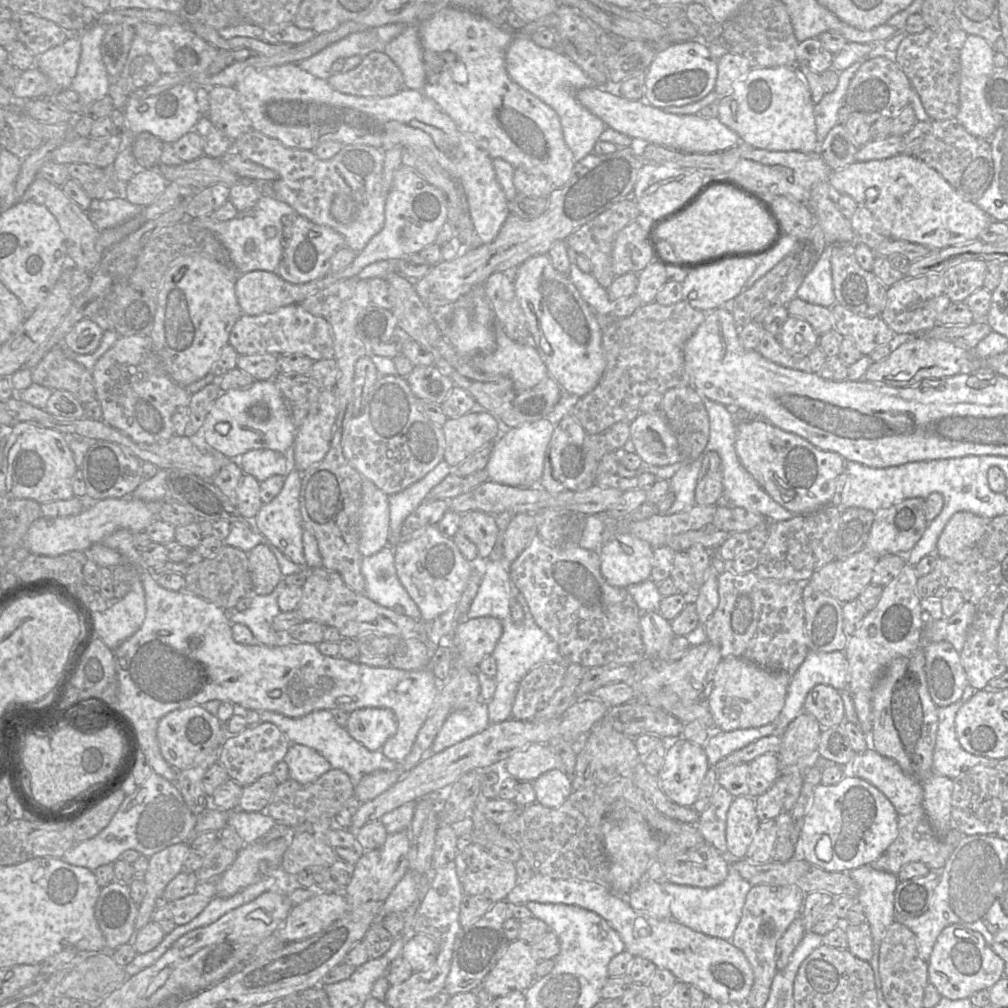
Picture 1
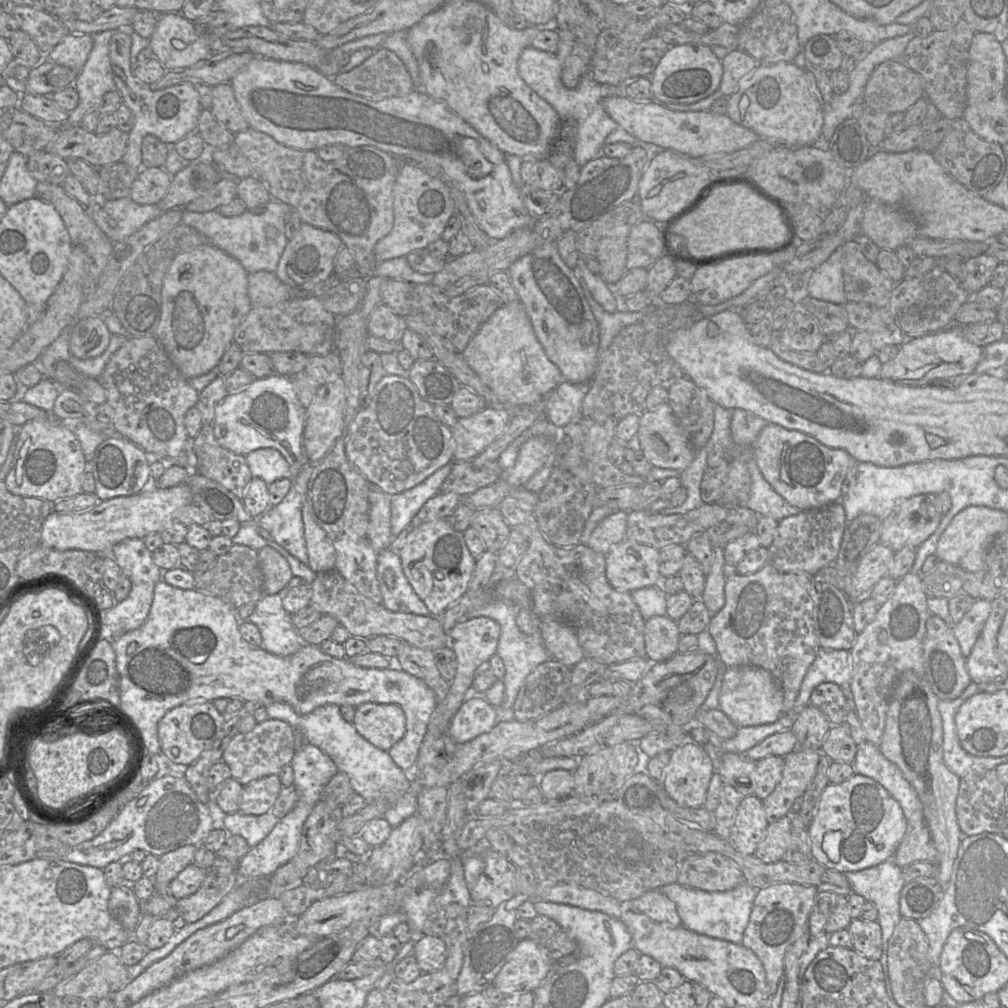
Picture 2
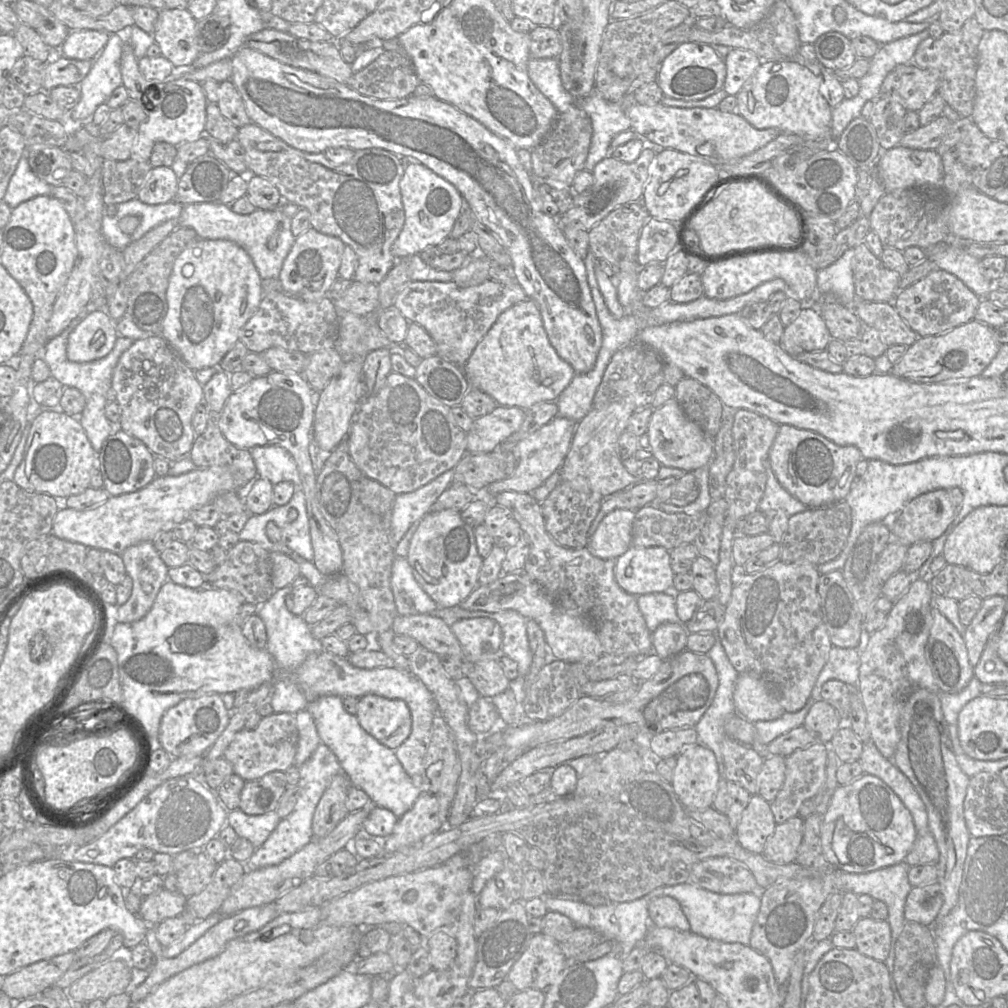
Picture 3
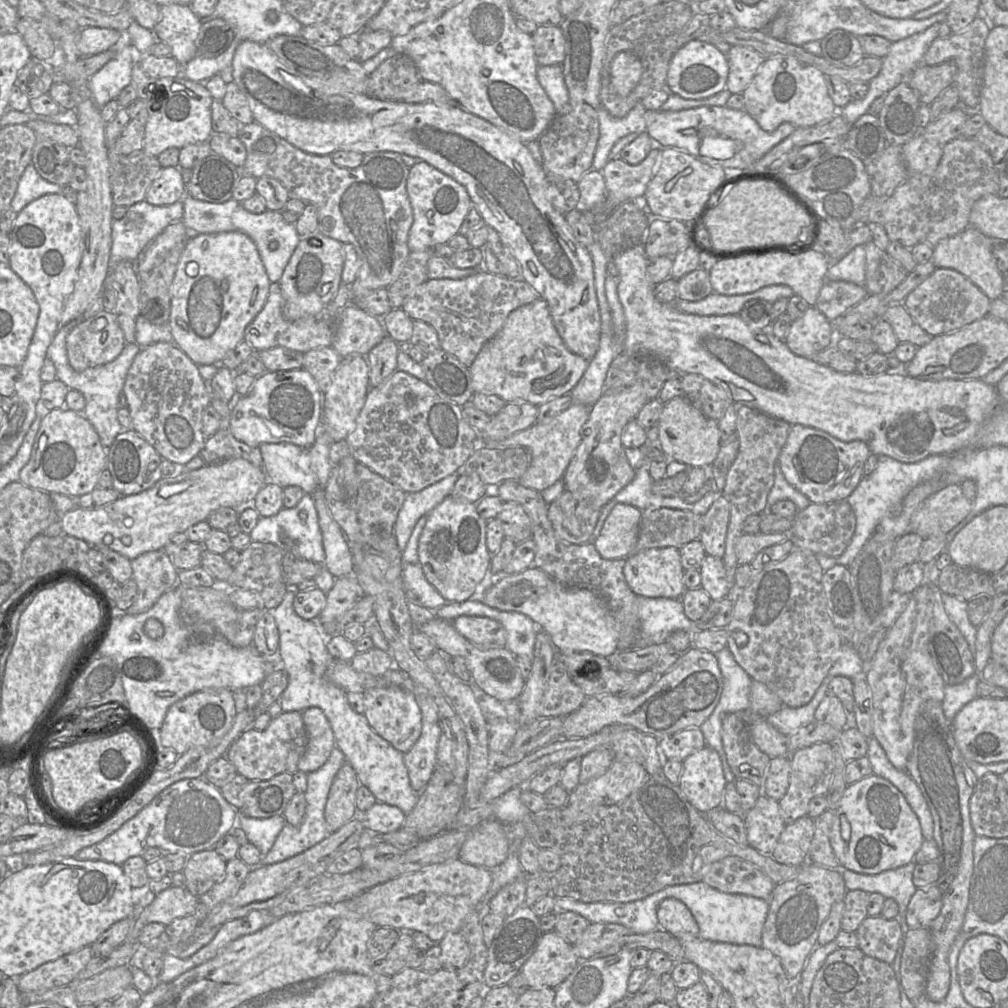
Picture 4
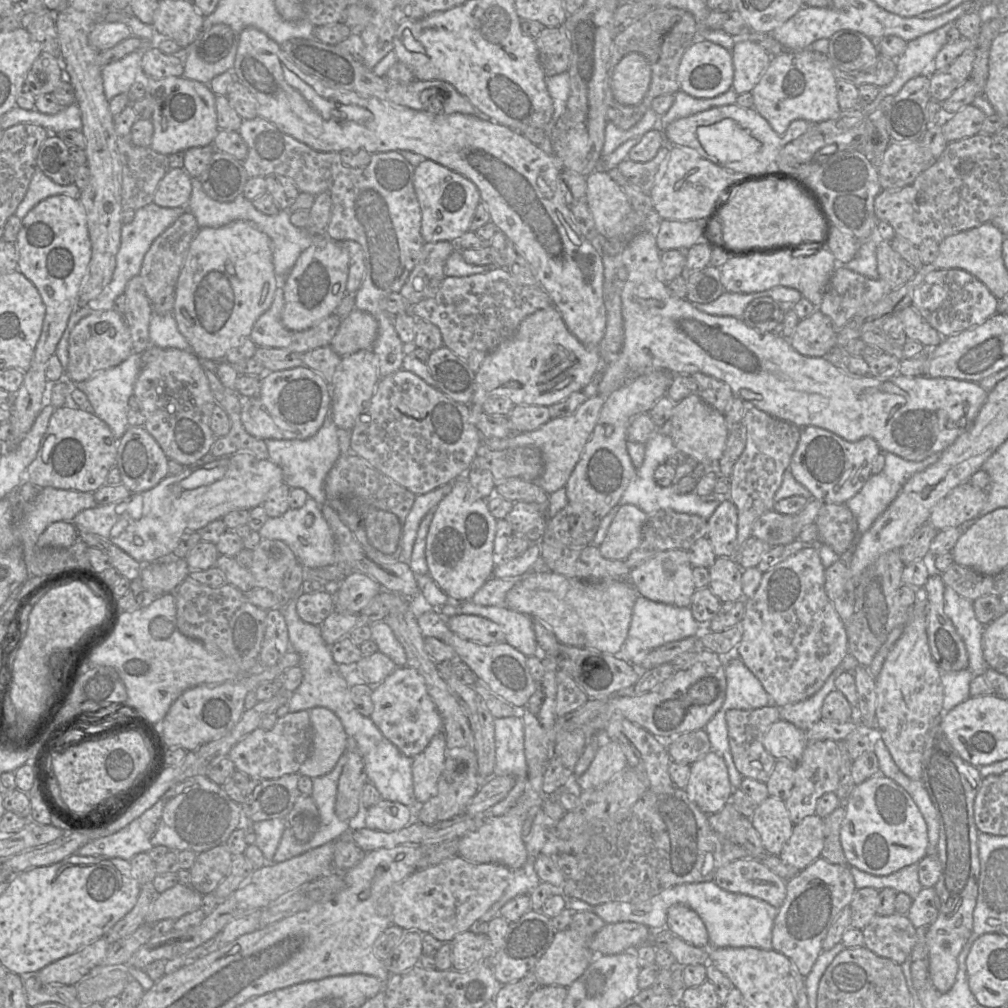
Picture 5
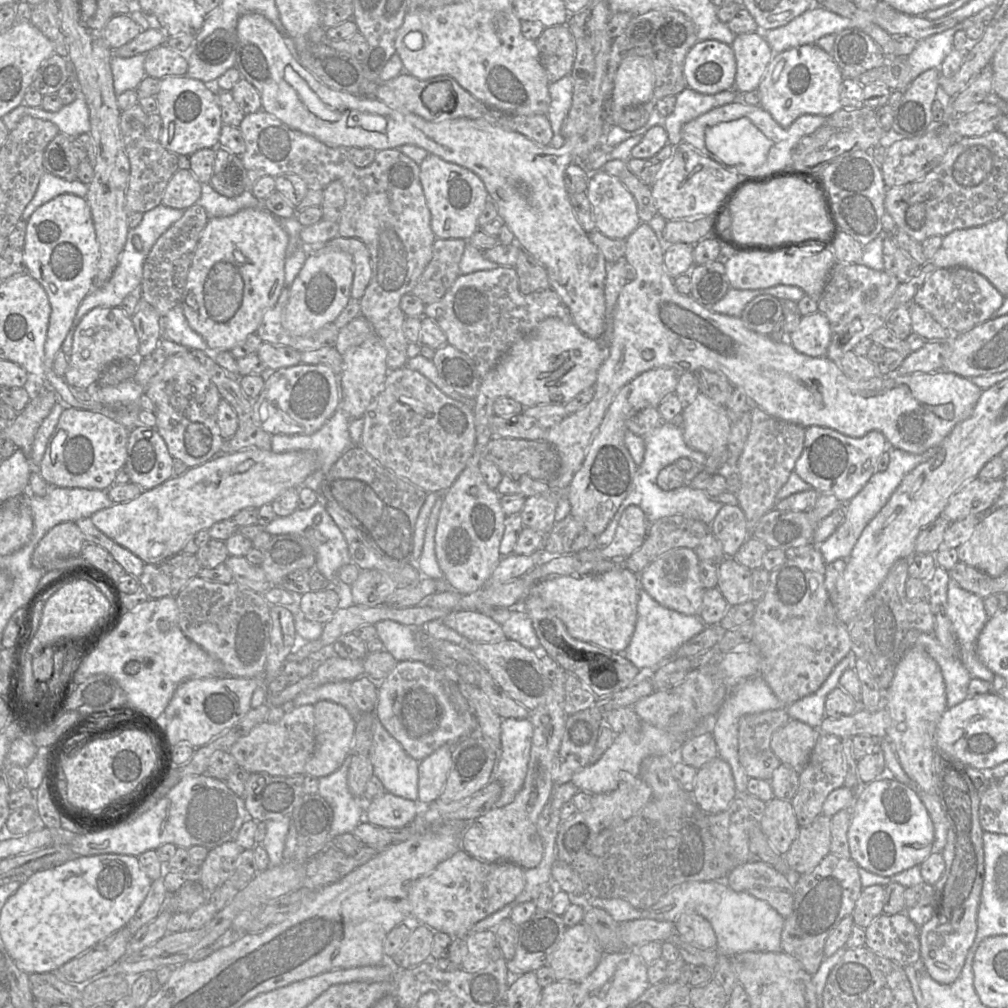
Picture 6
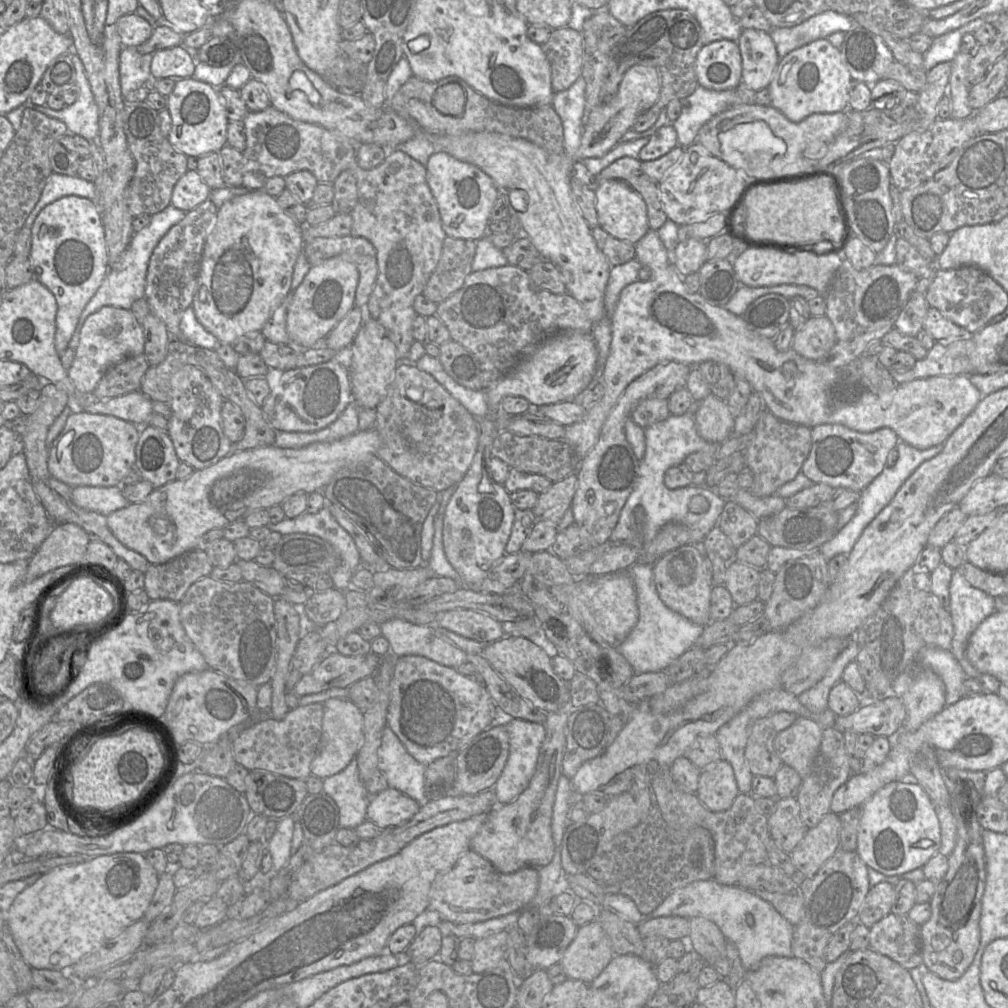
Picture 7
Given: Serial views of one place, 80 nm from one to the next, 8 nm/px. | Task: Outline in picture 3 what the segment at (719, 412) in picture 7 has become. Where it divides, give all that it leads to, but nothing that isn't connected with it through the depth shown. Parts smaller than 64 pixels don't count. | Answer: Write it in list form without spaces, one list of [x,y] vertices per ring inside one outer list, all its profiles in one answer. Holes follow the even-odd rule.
[[[674,398],[654,409],[646,435],[650,454],[662,466],[693,472],[703,466],[708,466],[713,460],[713,438],[708,437],[700,426],[685,415]]]

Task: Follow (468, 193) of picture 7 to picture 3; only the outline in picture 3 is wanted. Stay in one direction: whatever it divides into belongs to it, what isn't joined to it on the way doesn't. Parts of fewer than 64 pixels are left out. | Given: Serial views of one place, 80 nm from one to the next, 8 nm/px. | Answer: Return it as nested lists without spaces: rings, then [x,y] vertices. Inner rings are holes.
[[[421,163],[405,166],[400,192],[405,222],[392,246],[392,253],[397,259],[418,255],[448,238],[455,221],[467,207],[454,185]]]

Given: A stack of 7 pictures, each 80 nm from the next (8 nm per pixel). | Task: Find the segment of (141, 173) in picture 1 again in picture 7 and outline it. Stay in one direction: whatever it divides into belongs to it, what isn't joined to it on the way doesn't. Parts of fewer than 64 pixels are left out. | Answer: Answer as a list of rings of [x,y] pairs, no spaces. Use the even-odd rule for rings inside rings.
[[[188,170],[175,184],[171,205],[189,212],[209,200],[211,189],[204,183],[197,171]]]

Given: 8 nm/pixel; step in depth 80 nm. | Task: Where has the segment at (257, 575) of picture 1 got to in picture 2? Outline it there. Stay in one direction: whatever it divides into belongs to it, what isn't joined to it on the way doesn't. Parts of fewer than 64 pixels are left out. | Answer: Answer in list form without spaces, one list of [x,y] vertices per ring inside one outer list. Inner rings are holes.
[[[273,548],[258,550],[258,560],[263,575],[264,595],[272,595],[283,589],[292,579],[288,561]]]

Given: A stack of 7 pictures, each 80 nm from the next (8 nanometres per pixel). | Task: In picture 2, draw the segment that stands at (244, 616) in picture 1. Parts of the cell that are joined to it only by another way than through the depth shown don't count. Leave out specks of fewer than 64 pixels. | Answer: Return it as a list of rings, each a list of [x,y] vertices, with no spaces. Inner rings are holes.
[[[287,585],[276,594],[264,595],[255,605],[247,621],[255,624],[262,637],[261,648],[278,655],[298,652],[305,643],[294,627],[291,615],[283,608],[282,600],[290,591]]]

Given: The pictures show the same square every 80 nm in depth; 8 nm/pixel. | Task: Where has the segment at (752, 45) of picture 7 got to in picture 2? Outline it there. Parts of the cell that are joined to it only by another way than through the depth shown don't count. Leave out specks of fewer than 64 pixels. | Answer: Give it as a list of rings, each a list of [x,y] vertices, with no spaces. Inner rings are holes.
[[[730,49],[721,60],[723,76],[719,91],[729,97],[738,90],[739,84],[757,67],[757,61],[748,53],[739,49]]]

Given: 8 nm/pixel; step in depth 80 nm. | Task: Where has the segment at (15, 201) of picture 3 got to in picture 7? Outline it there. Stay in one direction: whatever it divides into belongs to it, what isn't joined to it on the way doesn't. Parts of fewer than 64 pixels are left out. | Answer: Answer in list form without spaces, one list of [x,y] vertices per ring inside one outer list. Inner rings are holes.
[[[54,172],[51,173],[47,178],[40,199],[25,221],[26,228],[31,231],[36,217],[44,207],[61,197],[68,195],[79,196],[96,201],[97,191],[93,182],[86,181],[77,175],[67,176]]]

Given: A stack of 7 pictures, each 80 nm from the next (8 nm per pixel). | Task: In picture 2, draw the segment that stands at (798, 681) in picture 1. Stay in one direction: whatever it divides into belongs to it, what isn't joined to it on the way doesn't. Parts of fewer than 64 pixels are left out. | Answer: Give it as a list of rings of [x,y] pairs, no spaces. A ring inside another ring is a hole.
[[[820,649],[809,667],[795,701],[794,713],[809,704],[813,689],[821,683],[832,682],[840,686],[847,704],[855,707],[851,692],[852,665],[850,651],[840,649]]]

